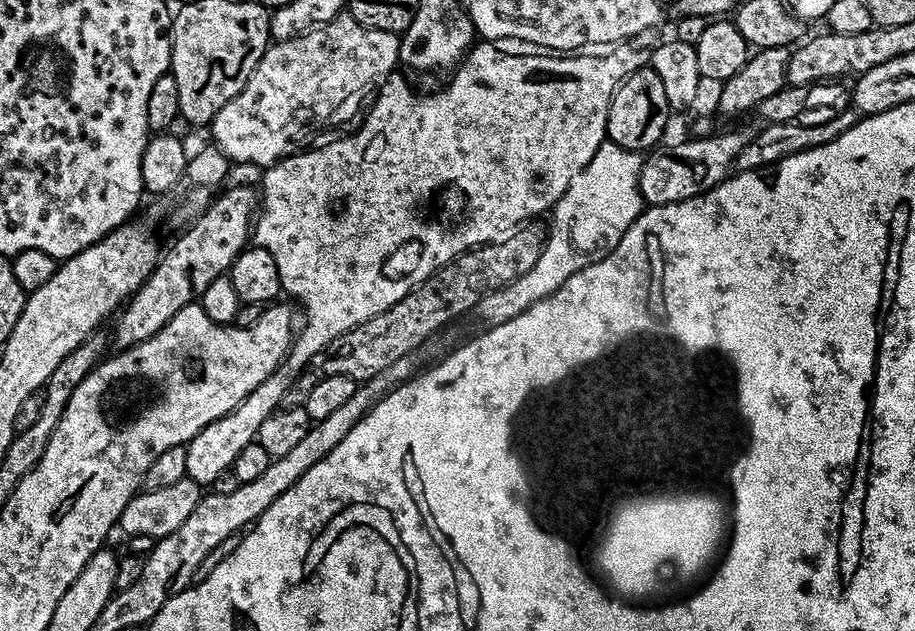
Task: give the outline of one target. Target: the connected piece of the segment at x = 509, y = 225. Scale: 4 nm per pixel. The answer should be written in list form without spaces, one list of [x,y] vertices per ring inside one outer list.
[[[480,42],[475,46],[469,48],[468,55],[460,61],[458,67],[451,73],[452,81],[445,86],[441,92],[432,92],[429,96],[419,96],[402,77],[392,74],[387,77],[379,85],[380,93],[376,96],[376,101],[372,104],[372,109],[368,112],[368,117],[364,120],[364,125],[357,130],[353,136],[344,136],[341,140],[332,140],[329,144],[324,144],[321,148],[312,148],[309,152],[296,152],[293,151],[291,154],[279,159],[274,164],[269,164],[263,169],[264,172],[264,192],[262,188],[262,199],[258,204],[258,215],[254,220],[254,244],[255,247],[265,248],[274,258],[274,262],[278,265],[278,274],[280,275],[280,287],[285,293],[289,292],[294,299],[300,300],[300,304],[304,307],[304,329],[295,333],[292,341],[292,346],[288,350],[287,356],[284,357],[283,364],[279,364],[274,370],[273,376],[266,378],[266,382],[262,382],[262,386],[258,386],[252,393],[247,396],[243,402],[234,410],[230,410],[222,418],[218,418],[214,422],[210,422],[210,426],[206,426],[202,430],[198,430],[198,434],[194,434],[194,438],[188,441],[186,445],[186,477],[192,479],[194,482],[201,486],[211,486],[214,482],[214,478],[218,478],[218,474],[229,471],[231,469],[234,458],[238,458],[238,453],[243,450],[245,446],[250,446],[254,443],[256,435],[258,434],[258,426],[262,426],[262,422],[266,422],[266,418],[270,418],[270,414],[276,411],[280,407],[282,402],[282,396],[285,394],[291,386],[291,383],[300,377],[301,372],[305,371],[315,361],[316,356],[326,346],[330,346],[330,342],[334,342],[334,338],[338,338],[342,334],[349,332],[354,326],[358,326],[362,322],[366,322],[370,318],[374,318],[374,314],[382,314],[386,310],[390,310],[390,306],[394,306],[402,298],[406,298],[406,294],[410,294],[419,286],[427,276],[431,276],[437,268],[441,268],[444,264],[449,264],[452,260],[456,259],[461,252],[467,252],[481,244],[491,244],[499,241],[501,238],[508,235],[509,232],[521,227],[531,216],[540,216],[547,213],[549,210],[556,207],[556,204],[562,198],[562,194],[570,186],[570,182],[574,182],[574,177],[577,176],[578,170],[582,170],[586,166],[586,162],[590,162],[590,158],[594,158],[594,154],[598,150],[598,146],[604,143],[608,134],[608,111],[610,110],[610,102],[612,101],[612,95],[616,93],[617,84],[621,84],[630,74],[634,74],[640,68],[645,67],[649,63],[650,56],[647,51],[643,52],[640,48],[628,48],[632,46],[620,46],[615,50],[608,50],[605,56],[584,56],[588,54],[536,54],[540,56],[519,56],[516,52],[503,52],[503,47],[497,46],[492,42]]]

